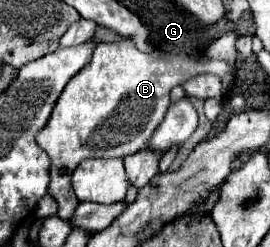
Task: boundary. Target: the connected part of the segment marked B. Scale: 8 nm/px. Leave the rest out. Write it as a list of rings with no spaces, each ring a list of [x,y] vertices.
[[[133,41],[99,43],[93,51],[91,63],[67,83],[47,125],[37,133],[37,145],[51,159],[51,181],[47,193],[59,205],[57,215],[69,221],[79,203],[77,197],[73,197],[71,173],[83,159],[111,159],[141,151],[167,113],[171,87],[201,73],[225,77],[231,70],[229,63],[209,60],[205,56],[163,53],[158,49],[143,53],[135,49]]]

